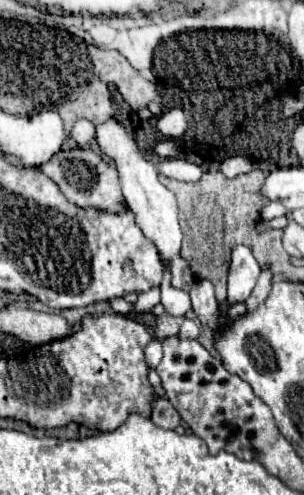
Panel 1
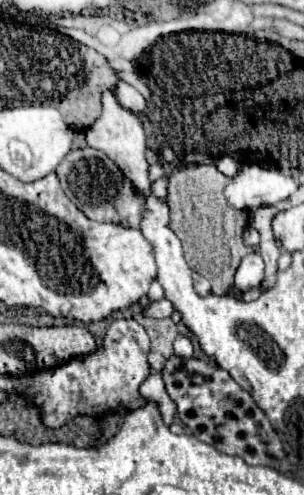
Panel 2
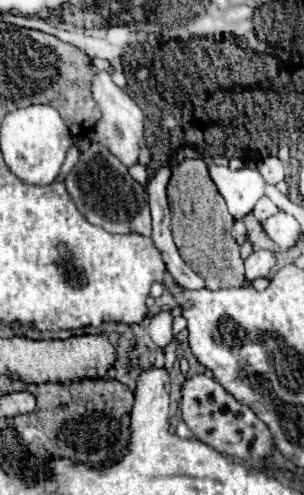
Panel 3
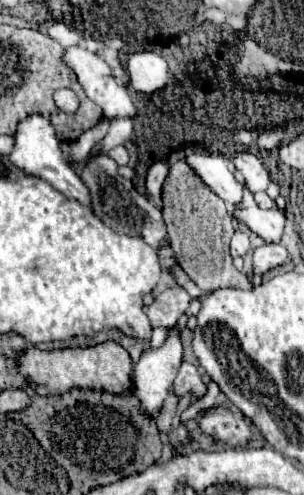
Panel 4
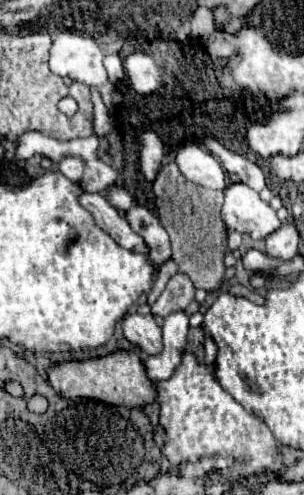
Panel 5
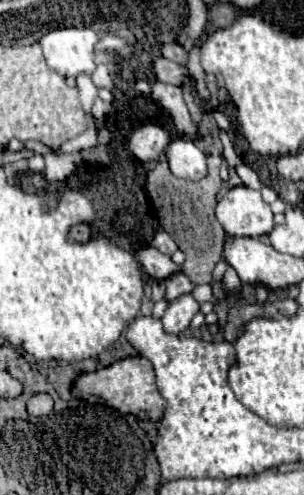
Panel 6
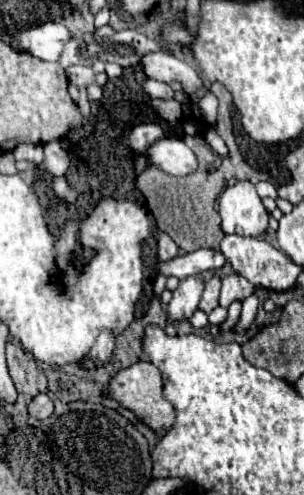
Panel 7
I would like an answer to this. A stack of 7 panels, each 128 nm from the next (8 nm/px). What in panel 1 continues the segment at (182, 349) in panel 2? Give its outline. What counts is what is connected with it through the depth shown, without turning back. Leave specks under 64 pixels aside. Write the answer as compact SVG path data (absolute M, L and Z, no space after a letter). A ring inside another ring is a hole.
M184 320L184 324L180 326L180 340L196 340L198 338L198 326L192 320Z

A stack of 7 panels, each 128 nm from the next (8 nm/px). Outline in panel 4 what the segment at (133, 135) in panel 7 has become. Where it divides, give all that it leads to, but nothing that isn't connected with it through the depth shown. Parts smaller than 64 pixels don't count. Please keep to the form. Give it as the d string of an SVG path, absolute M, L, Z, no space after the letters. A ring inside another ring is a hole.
M154 162L146 172L146 190L150 192L150 196L156 204L160 204L160 188L162 188L162 182L168 172L169 165L166 162Z

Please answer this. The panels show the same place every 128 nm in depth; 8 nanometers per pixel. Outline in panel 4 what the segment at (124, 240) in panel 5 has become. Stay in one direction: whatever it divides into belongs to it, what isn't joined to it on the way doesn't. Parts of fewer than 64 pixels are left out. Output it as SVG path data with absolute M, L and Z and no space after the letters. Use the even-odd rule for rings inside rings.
M28 116L26 120L22 120L18 124L18 132L14 134L14 140L16 140L16 146L10 154L10 160L26 170L28 174L32 176L38 176L42 180L48 180L58 192L62 192L66 198L74 198L76 202L80 202L82 206L90 208L92 210L92 196L90 196L90 190L88 186L82 182L82 178L78 176L78 172L74 168L70 168L64 160L62 160L62 152L60 152L60 140L56 138L56 132L52 128L52 124L42 118L42 116Z

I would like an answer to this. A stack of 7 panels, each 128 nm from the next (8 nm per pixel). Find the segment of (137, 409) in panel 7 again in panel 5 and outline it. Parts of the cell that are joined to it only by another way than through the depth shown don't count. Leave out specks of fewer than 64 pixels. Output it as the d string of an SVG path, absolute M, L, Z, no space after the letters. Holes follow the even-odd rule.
M118 350L104 358L52 366L48 370L48 380L52 388L64 398L94 398L94 400L102 400L106 404L124 406L124 408L144 408L156 400L156 386L148 378L146 366L136 352ZM68 376L70 380L62 380Z

